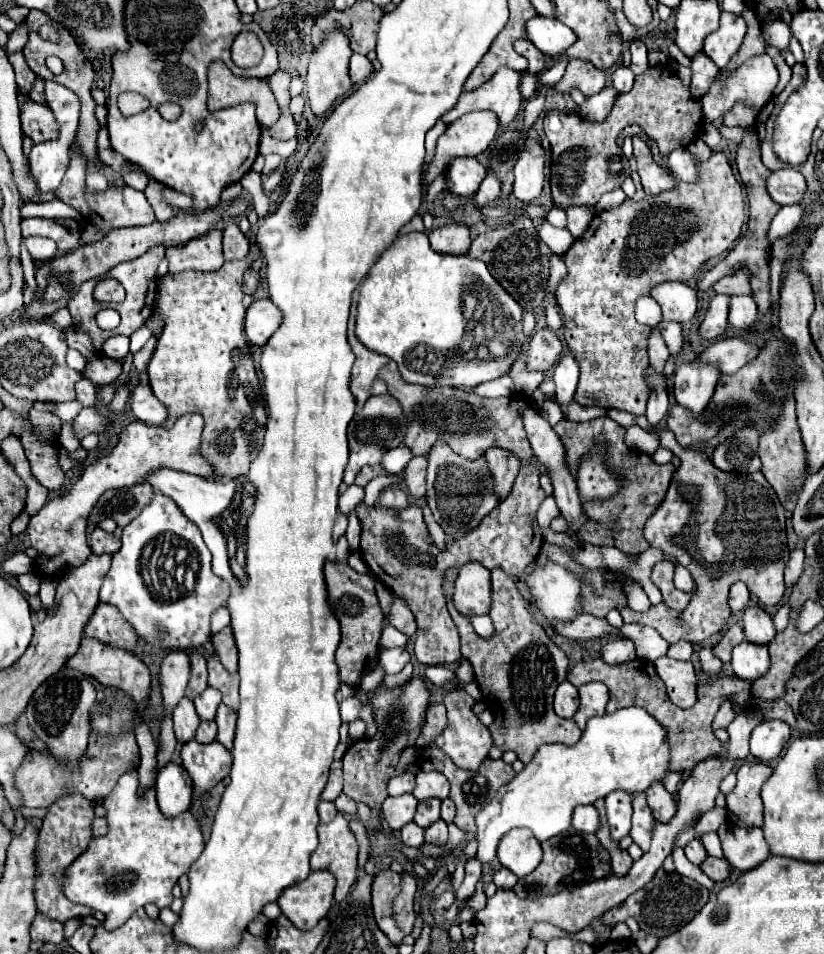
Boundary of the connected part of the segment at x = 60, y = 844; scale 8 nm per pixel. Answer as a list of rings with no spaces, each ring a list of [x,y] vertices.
[[[64,795],[58,799],[44,819],[44,825],[40,829],[38,839],[38,869],[40,875],[36,877],[36,907],[40,913],[64,923],[72,917],[86,917],[94,915],[94,909],[76,905],[64,897],[60,891],[62,871],[88,847],[88,841],[92,839],[92,819],[94,819],[94,805],[84,799],[82,795]]]

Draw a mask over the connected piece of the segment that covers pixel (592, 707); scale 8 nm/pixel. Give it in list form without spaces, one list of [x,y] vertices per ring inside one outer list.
[[[588,683],[578,687],[580,693],[580,707],[574,715],[574,721],[580,729],[586,727],[586,721],[594,715],[604,715],[606,713],[606,703],[608,703],[608,689],[604,683]]]

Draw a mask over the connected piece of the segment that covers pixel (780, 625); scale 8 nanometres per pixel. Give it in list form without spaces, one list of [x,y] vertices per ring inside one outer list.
[[[784,603],[772,619],[776,623],[776,631],[782,631],[788,625],[788,621],[790,621],[790,603]]]

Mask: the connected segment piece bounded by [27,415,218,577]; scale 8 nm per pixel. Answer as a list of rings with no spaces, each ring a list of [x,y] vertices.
[[[200,415],[180,417],[170,431],[156,425],[146,425],[142,421],[130,423],[118,435],[116,447],[108,455],[92,463],[68,495],[48,501],[34,517],[30,518],[27,533],[31,547],[42,553],[36,559],[36,571],[42,575],[58,577],[68,569],[80,567],[90,557],[92,551],[86,543],[86,517],[90,515],[94,503],[104,491],[142,483],[144,477],[158,467],[200,475],[206,479],[218,479],[212,465],[208,465],[208,461],[204,461],[200,453],[202,427],[204,427],[204,419]]]

